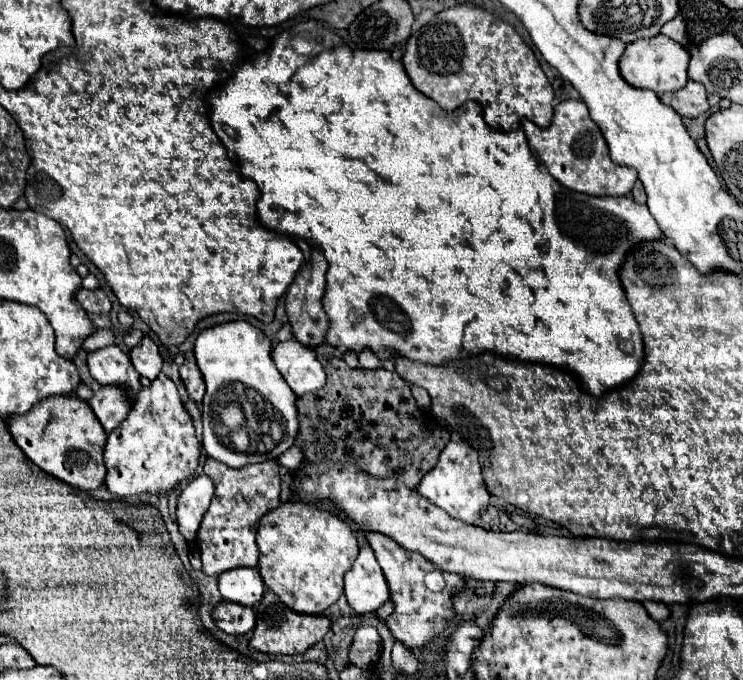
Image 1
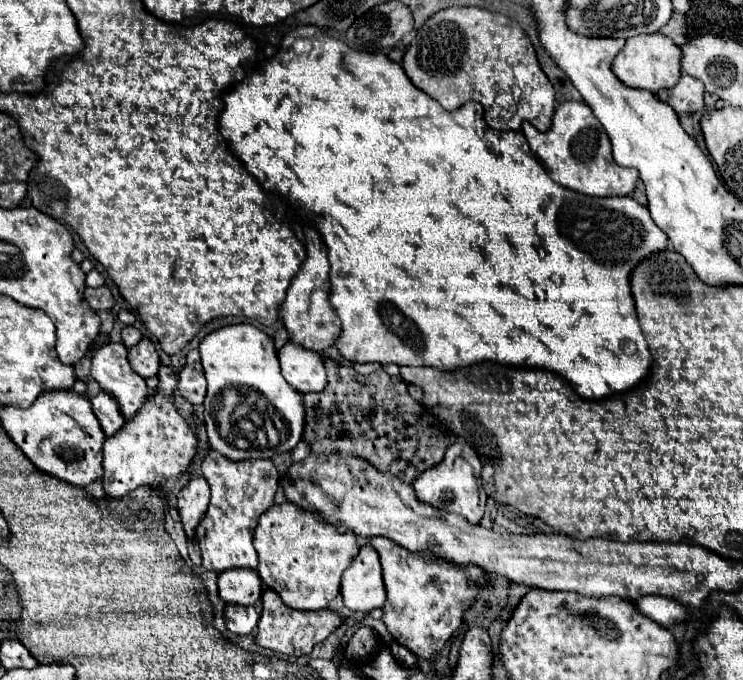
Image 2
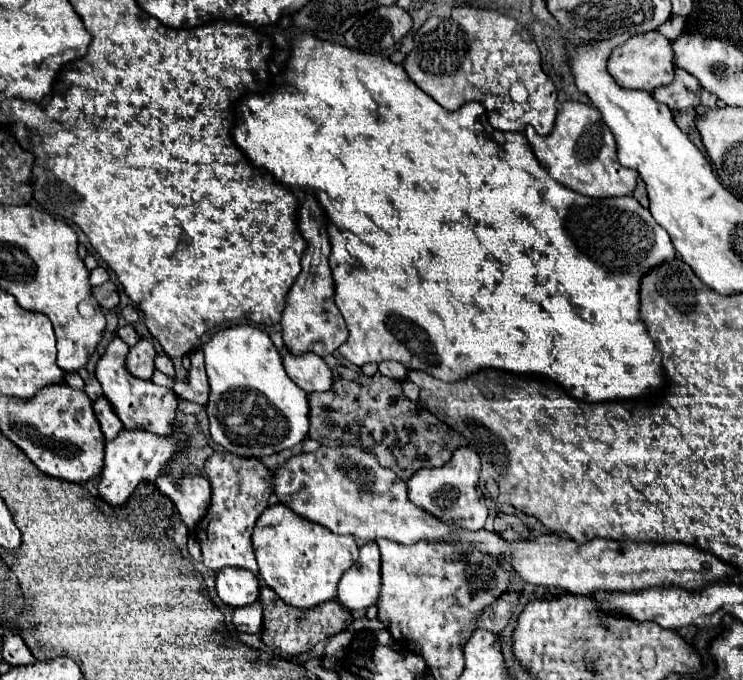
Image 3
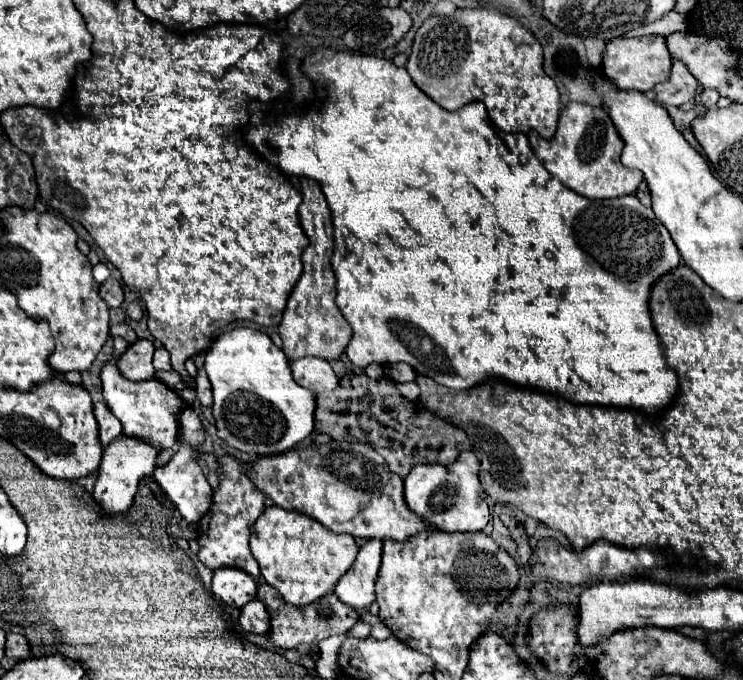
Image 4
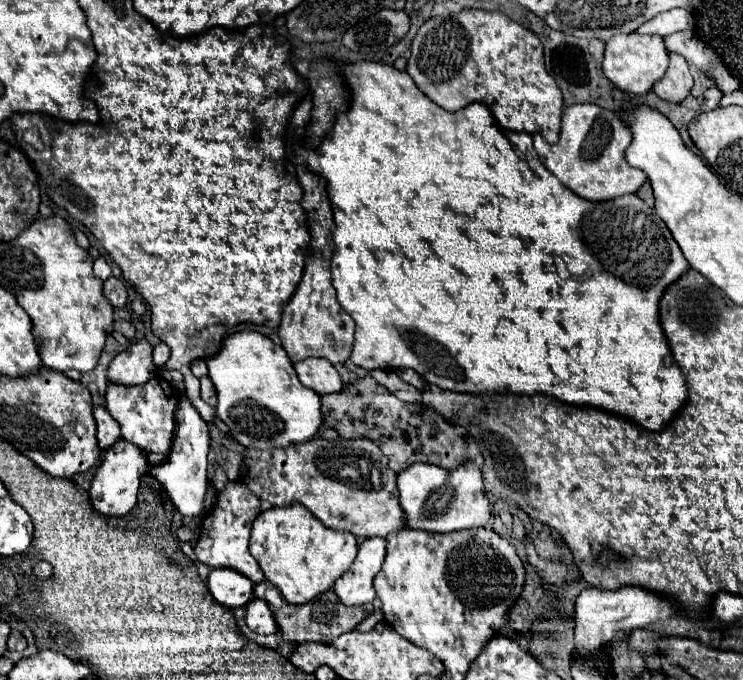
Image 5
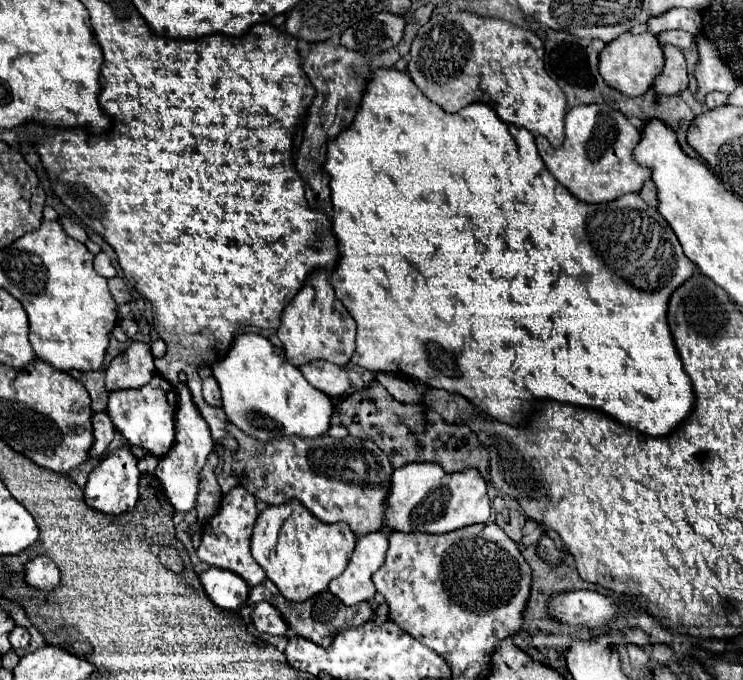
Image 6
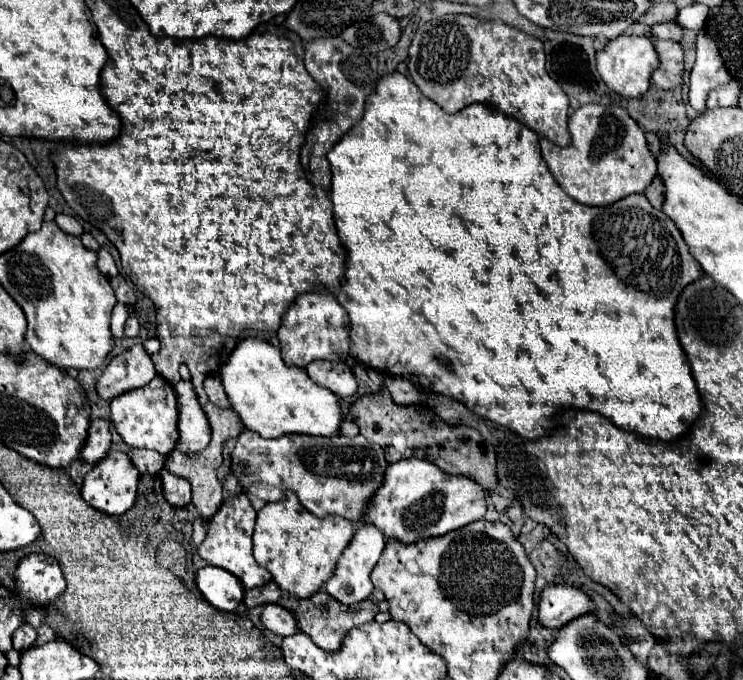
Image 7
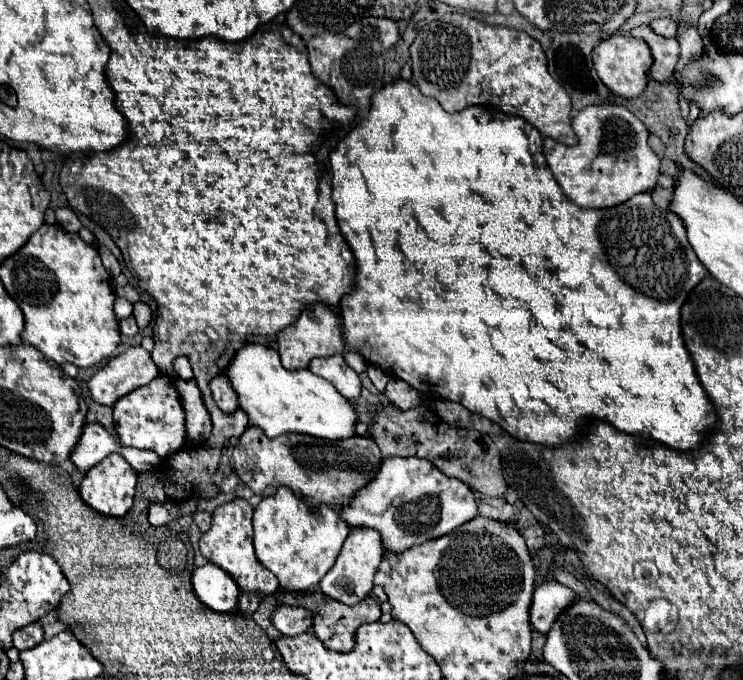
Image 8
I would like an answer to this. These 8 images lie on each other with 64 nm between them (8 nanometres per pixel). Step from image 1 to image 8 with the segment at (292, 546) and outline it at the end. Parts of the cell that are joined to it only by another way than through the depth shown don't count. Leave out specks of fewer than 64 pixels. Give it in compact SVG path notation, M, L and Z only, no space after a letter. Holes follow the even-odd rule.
M278 488L274 496L262 498L254 510L254 550L258 562L276 574L280 588L288 592L316 590L324 574L336 562L350 528L340 514L328 506L314 510L294 496L290 488Z

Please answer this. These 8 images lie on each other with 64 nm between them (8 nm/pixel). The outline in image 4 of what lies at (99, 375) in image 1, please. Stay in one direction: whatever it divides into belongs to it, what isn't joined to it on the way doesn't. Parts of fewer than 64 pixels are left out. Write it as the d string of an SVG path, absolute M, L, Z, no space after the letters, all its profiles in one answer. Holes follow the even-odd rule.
M114 338L114 352L112 358L102 366L100 378L102 378L102 390L104 390L104 402L112 410L112 414L122 422L122 432L126 436L138 436L148 442L152 442L158 448L172 448L178 440L178 412L182 410L182 398L168 386L164 386L158 380L148 382L132 382L124 380L120 376L120 370L116 368L116 360L120 360L122 352L128 348L128 342L124 338Z

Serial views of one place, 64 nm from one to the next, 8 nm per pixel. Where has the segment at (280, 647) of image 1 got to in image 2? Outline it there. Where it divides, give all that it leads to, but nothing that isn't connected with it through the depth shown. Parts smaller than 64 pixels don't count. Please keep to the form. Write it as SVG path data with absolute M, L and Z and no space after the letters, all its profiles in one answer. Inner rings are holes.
M264 590L262 594L262 614L258 622L258 634L256 634L256 644L274 652L282 654L303 656L312 652L312 648L328 638L338 626L340 626L340 616L330 610L316 610L316 612L300 612L284 606L280 596L272 590ZM292 634L294 634L294 648L292 648Z

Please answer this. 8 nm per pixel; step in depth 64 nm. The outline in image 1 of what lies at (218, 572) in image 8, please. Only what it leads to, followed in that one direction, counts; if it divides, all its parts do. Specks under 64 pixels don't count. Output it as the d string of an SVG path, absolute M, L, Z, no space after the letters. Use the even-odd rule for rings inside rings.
M234 568L222 572L220 580L220 594L228 602L236 602L242 606L254 606L264 596L264 580L258 568Z

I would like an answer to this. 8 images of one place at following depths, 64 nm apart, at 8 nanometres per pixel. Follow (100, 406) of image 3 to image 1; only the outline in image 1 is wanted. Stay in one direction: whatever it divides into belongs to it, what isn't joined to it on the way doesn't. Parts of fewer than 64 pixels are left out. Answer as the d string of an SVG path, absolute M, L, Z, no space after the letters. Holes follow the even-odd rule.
M102 386L90 398L90 406L96 418L100 418L100 424L106 432L112 432L128 416L132 408L132 404L128 404L128 392L124 392L124 388L112 386Z

